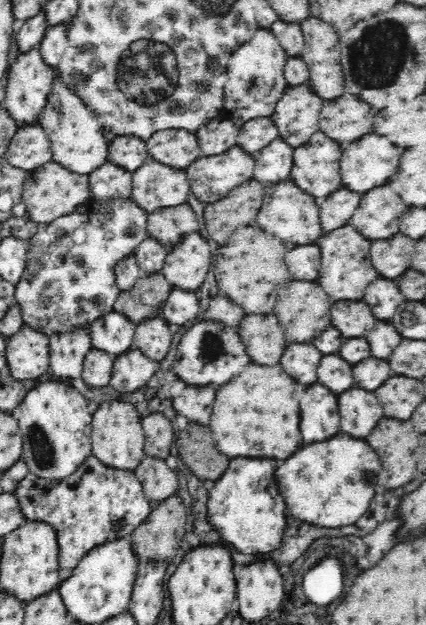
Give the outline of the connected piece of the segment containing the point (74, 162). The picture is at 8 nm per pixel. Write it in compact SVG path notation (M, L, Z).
M55 81L43 113L38 117L38 124L45 130L51 146L51 161L59 164L72 174L88 176L107 163L109 143L103 137L102 126L93 118L89 109L79 102L75 94Z

